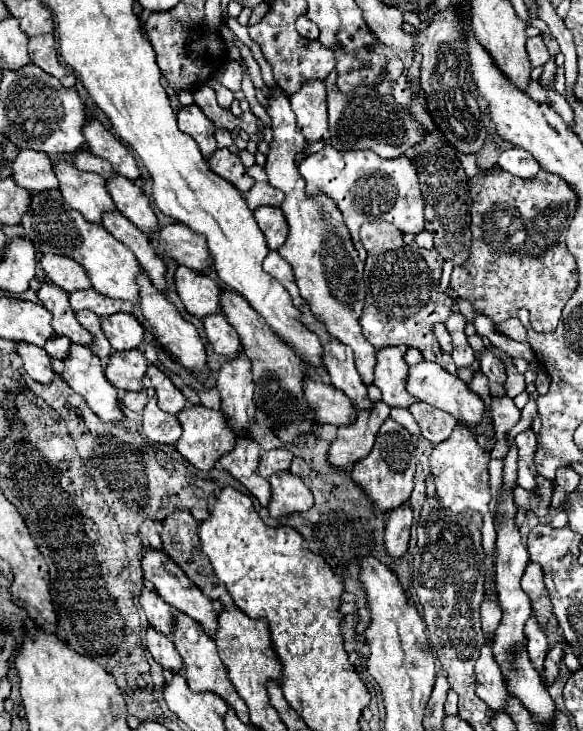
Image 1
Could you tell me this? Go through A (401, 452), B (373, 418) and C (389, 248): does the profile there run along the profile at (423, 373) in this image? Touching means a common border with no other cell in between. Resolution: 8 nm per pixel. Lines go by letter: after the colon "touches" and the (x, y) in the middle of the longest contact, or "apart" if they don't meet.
A: apart
B: apart
C: touches (440, 366)

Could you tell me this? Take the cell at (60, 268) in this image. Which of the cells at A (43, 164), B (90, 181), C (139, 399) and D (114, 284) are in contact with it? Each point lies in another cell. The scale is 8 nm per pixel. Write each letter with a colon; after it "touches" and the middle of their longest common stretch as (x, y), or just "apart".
A: apart
B: apart
C: apart
D: touches (76, 262)

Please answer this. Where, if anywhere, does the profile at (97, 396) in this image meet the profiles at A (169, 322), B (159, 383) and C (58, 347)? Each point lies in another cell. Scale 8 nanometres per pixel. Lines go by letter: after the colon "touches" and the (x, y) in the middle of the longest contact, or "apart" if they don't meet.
A: apart
B: apart
C: touches (68, 352)

